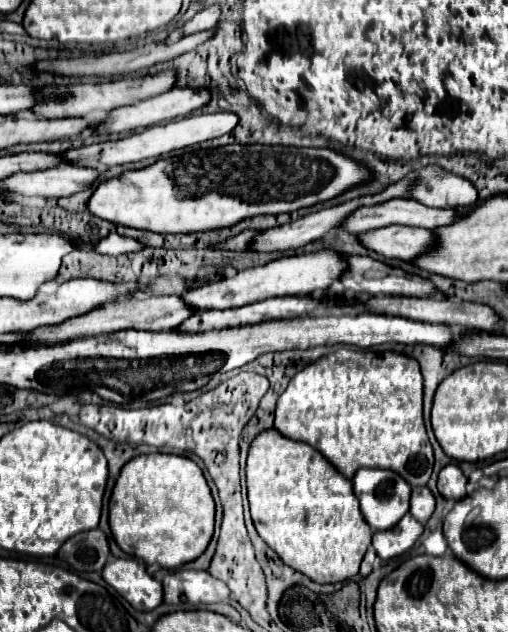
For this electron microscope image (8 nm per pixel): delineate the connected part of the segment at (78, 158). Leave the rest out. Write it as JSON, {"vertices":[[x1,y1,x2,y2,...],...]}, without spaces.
{"vertices":[[231,112,199,114,199,116,189,116,189,118,181,118,181,120,173,120,173,122,167,122,167,124,145,128,143,132,131,134,129,138,107,140,107,142,67,150,61,156,63,156,63,160,67,160,67,164,85,166,85,168,93,168,93,170,105,170,105,168,111,168,111,166,117,166,117,164,129,164,129,162,139,162,139,160,145,160,145,158,157,158,157,156,173,152,173,150,181,150,181,148,211,140,211,138,219,138,223,134,229,134,235,126,237,126,237,116,231,114]]}

